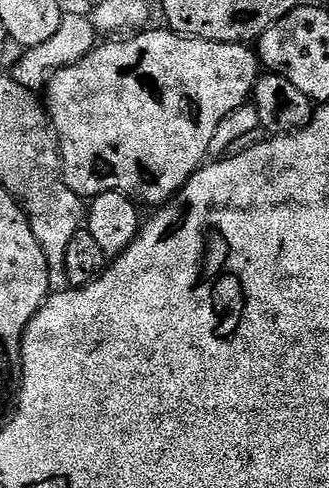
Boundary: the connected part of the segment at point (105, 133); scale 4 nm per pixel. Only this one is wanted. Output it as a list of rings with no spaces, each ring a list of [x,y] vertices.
[[[170,28],[163,30],[144,29],[134,36],[127,36],[124,42],[107,42],[96,45],[83,59],[77,60],[72,66],[62,67],[50,78],[45,87],[45,109],[51,115],[51,124],[55,128],[55,136],[59,140],[62,157],[69,163],[69,185],[73,193],[84,200],[104,194],[107,190],[119,190],[128,198],[144,207],[158,208],[165,202],[170,202],[178,190],[182,190],[200,166],[208,161],[207,153],[211,150],[211,141],[219,130],[219,125],[242,104],[252,97],[255,82],[261,73],[259,55],[250,45],[238,42],[210,42],[204,38],[188,38],[175,33]]]

